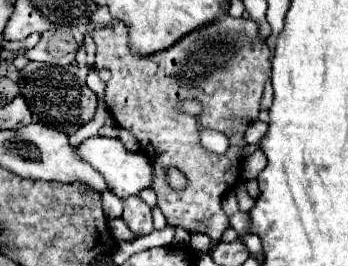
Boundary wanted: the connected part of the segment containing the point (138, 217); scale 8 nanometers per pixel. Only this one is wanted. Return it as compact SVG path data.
M132 196L132 198L124 200L122 218L124 218L124 222L128 224L128 228L132 230L134 236L146 236L154 230L150 206L140 196Z

